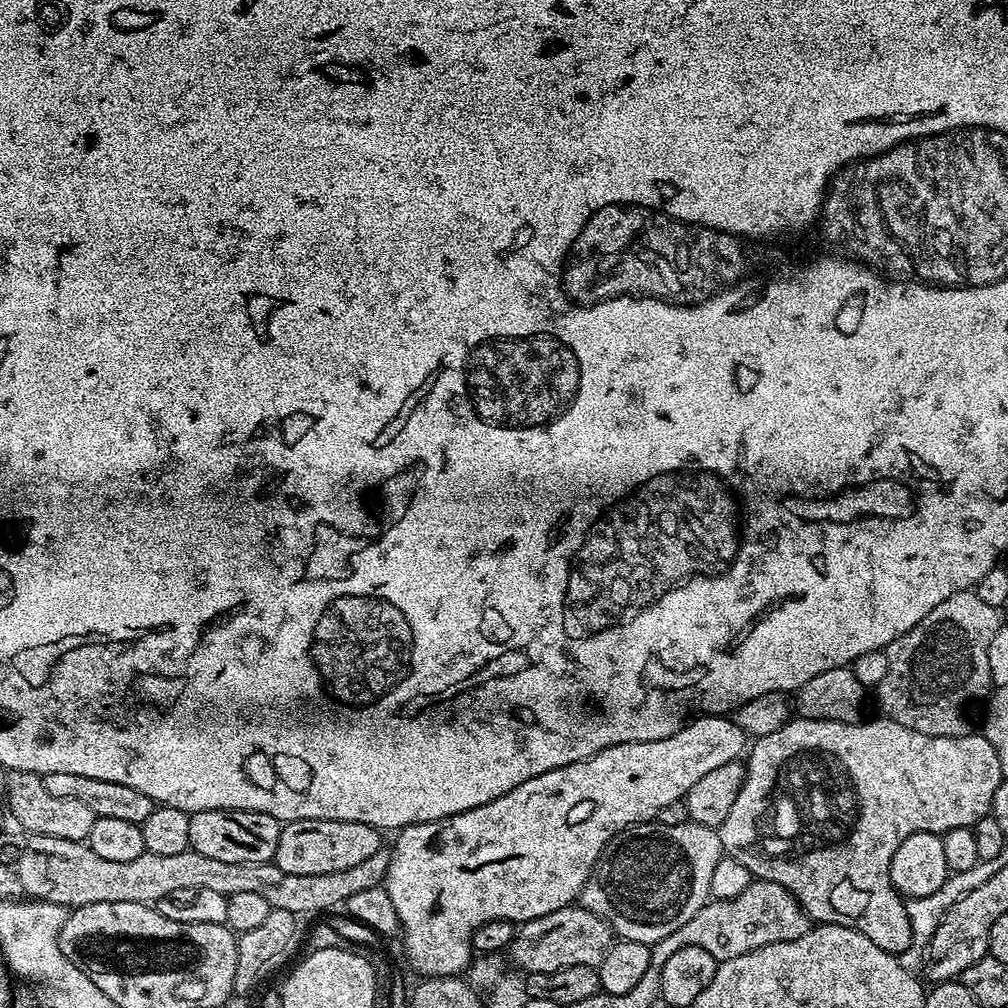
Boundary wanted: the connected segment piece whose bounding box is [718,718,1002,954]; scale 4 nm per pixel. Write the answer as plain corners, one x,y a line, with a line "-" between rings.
799,718
789,719
788,723
774,730
774,734
766,734
755,741
756,744
747,753
744,785
730,809
726,814
726,822
722,822
718,829
720,844
725,853
732,856
746,870
752,872
757,880
769,880
778,882
778,886
786,886
794,894
794,898
804,907
804,913
809,921
817,925
837,924
858,930
874,942
881,950
893,954
909,951
912,948
912,931
910,930
910,918
905,899
896,891
890,882
890,862
894,858
894,850
910,838
915,832
935,832
943,834
955,828
971,828
992,810
992,799
998,790
1002,779
1000,763
994,746
983,734
969,734
967,736
927,736
918,734
918,730
910,730
898,722
887,718
871,720
865,718
858,724
850,722
830,722
829,720
802,720

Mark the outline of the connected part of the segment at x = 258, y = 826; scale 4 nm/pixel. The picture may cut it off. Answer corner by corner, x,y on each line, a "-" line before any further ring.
215,808
190,815
189,849
205,858
221,862
258,862
266,864
276,859
281,821
270,814
247,812
237,808

